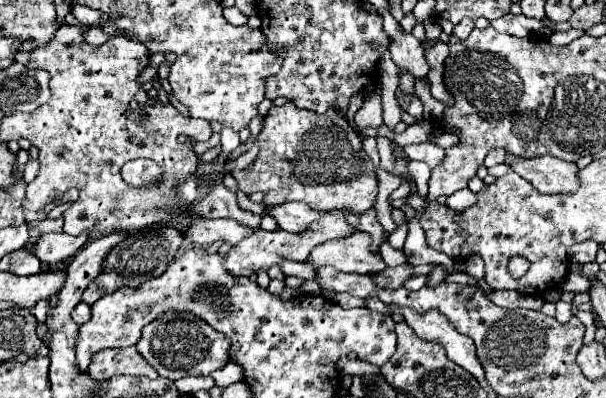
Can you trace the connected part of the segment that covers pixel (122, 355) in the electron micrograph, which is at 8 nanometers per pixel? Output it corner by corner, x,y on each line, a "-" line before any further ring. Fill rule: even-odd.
129,346
127,350
101,350
95,354
89,370
93,380
109,380
113,376
125,374
125,376
147,376
147,378
159,378
159,374
145,362
145,358
137,352
135,346

